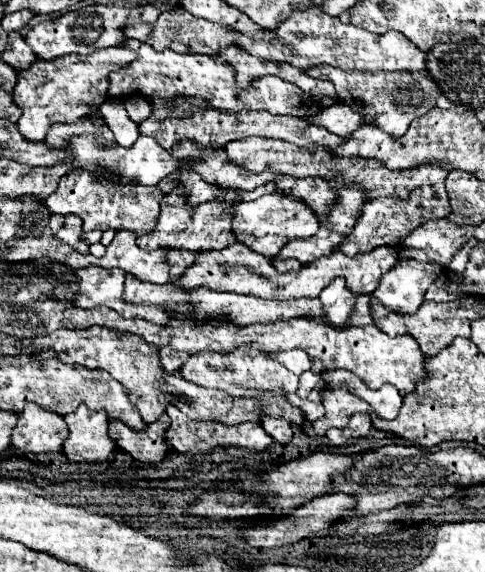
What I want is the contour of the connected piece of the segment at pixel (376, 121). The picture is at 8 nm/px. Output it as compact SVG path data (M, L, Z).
M312 66L306 74L310 74L312 78L330 80L336 86L340 102L350 106L352 112L360 114L362 124L380 126L382 130L386 130L394 136L406 134L410 122L424 116L426 112L430 112L436 106L438 96L442 94L430 76L418 76L412 72L398 72L400 78L394 78L390 74L390 88L388 88L388 76L384 72L374 72L374 74L360 72L360 70L344 72L344 70L332 68L332 66Z

